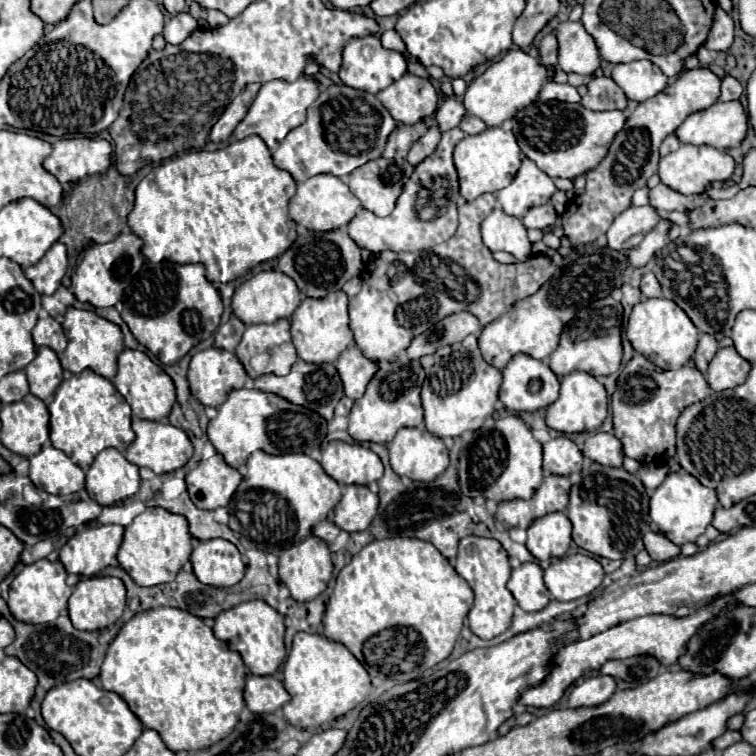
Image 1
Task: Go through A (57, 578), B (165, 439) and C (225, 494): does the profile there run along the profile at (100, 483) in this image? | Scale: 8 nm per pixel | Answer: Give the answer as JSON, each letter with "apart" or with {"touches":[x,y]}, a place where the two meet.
{"A":"apart","B":{"touches":[130,461]},"C":"apart"}

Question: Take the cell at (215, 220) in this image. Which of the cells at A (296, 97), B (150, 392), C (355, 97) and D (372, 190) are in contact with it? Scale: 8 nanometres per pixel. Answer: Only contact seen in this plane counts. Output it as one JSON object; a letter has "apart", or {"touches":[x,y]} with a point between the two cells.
{"A":{"touches":[259,137]},"B":"apart","C":{"touches":[282,169]},"D":"apart"}

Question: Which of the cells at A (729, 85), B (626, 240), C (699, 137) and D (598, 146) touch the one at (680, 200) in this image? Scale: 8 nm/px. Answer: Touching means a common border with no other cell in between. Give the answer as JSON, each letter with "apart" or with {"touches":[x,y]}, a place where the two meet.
{"A":"apart","B":{"touches":[655,208]},"C":"apart","D":"apart"}

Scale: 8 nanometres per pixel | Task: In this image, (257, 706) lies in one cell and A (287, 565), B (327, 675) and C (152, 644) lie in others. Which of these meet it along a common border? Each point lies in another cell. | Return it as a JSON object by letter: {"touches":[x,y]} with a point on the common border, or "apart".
{"A":"apart","B":{"touches":[287,693]},"C":{"touches":[243,689]}}

